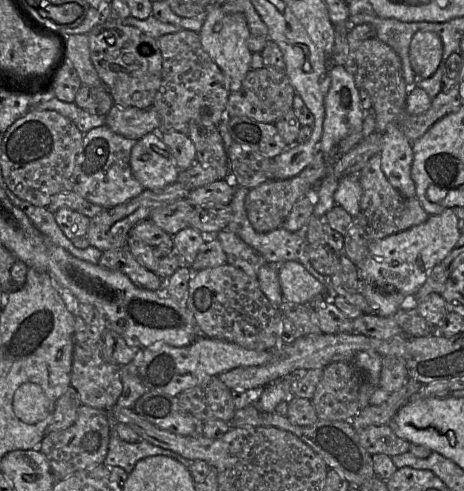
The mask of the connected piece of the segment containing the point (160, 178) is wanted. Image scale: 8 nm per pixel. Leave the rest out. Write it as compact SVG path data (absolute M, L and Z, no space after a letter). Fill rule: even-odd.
M158 131L136 142L131 151L130 164L134 177L146 190L160 190L177 182L181 171Z

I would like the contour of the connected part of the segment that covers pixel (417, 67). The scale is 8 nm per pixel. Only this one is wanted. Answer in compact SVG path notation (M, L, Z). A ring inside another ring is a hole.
M430 31L416 32L409 45L409 59L415 75L430 77L442 60L443 45L440 37Z

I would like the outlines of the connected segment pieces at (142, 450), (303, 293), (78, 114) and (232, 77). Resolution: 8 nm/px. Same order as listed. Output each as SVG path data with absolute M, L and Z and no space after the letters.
M111 421L111 432L110 441L108 445L108 452L105 457L103 464L107 467L120 467L130 474L136 463L149 456L167 456L173 458L179 463L183 464L188 469L190 468L193 461L181 457L179 454L155 446L149 442L141 440L135 443L128 443L119 438L118 434L112 429Z
M286 261L279 264L278 274L281 292L287 302L303 304L327 291L327 286L313 277L299 262Z
M51 97L46 101L40 101L37 105L32 106L32 109L56 111L70 119L83 134L104 125L106 119L105 115L90 114L74 103L66 103L55 97Z
M213 5L206 11L206 17L198 32L203 49L228 79L229 91L240 88L247 73L252 69L252 52L248 47L249 29L241 13L229 13L219 5Z

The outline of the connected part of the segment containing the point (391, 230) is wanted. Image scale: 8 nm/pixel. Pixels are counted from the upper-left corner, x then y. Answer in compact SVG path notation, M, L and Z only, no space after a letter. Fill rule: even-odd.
M373 155L358 173L362 188L360 211L344 236L344 255L356 266L367 258L372 243L424 223L430 214L416 197L406 197L388 181L381 167L381 155Z

